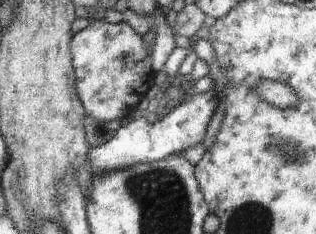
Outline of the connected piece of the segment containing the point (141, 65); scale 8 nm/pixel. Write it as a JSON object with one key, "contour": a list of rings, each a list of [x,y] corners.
{"contour":[[[90,18],[90,24],[72,34],[70,40],[72,68],[76,74],[76,94],[86,112],[94,120],[120,122],[130,116],[136,106],[144,102],[146,92],[154,86],[154,70],[150,68],[150,54],[126,22],[108,24],[102,18]]]}

